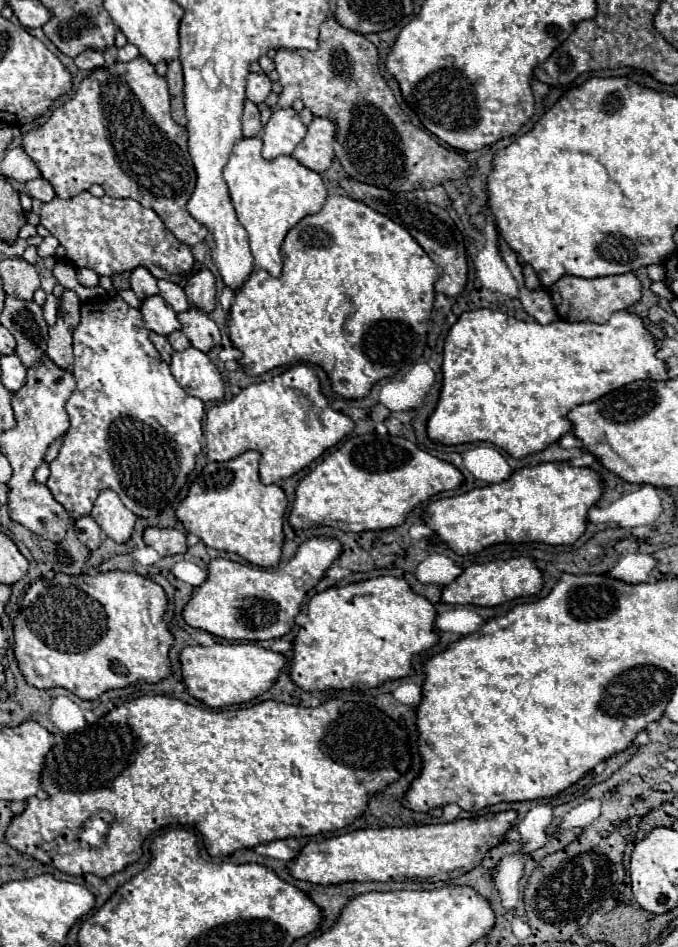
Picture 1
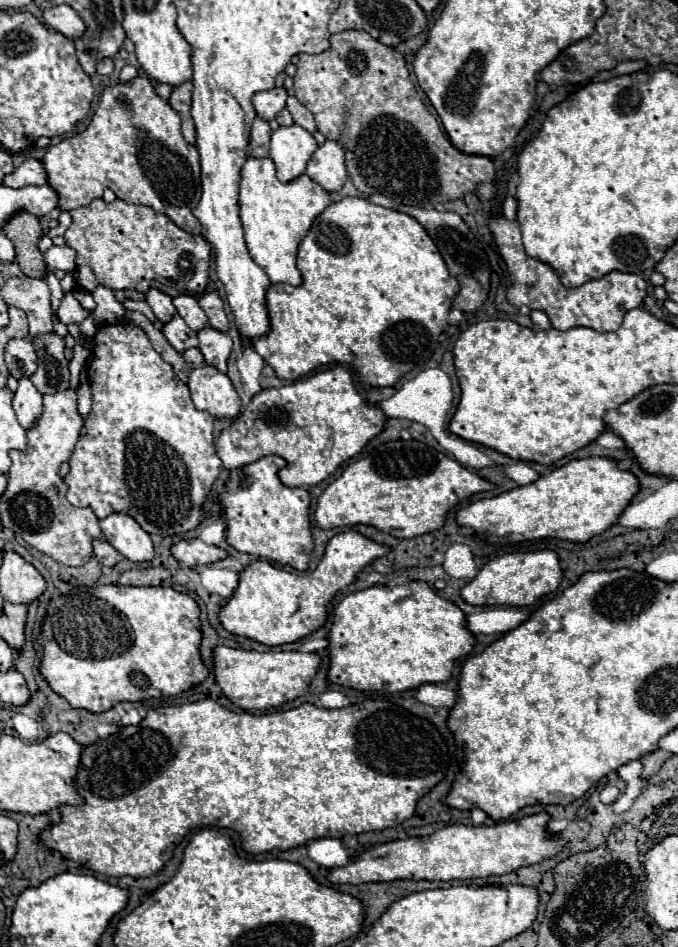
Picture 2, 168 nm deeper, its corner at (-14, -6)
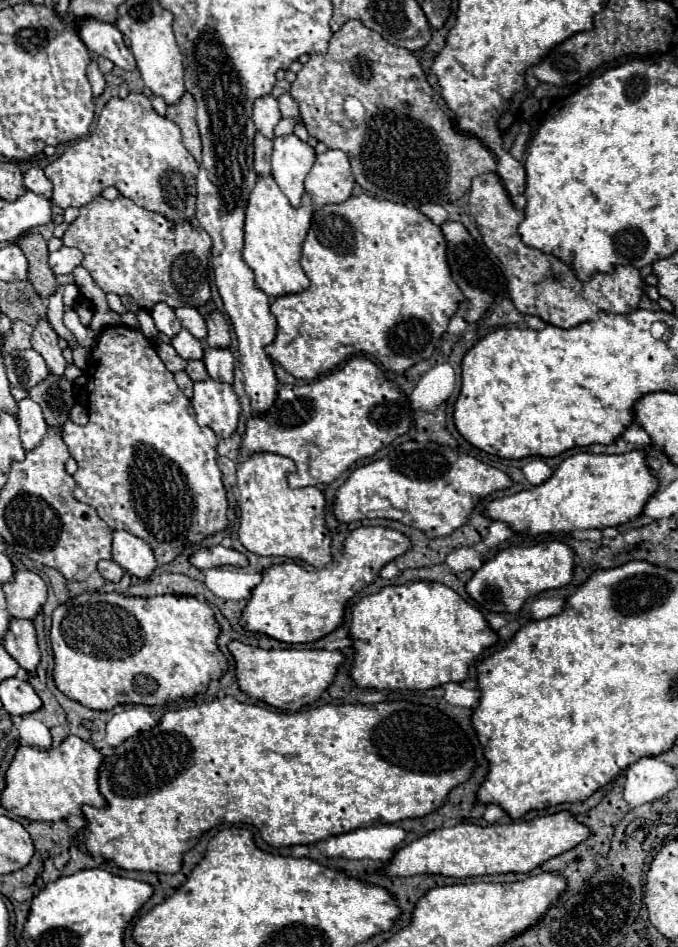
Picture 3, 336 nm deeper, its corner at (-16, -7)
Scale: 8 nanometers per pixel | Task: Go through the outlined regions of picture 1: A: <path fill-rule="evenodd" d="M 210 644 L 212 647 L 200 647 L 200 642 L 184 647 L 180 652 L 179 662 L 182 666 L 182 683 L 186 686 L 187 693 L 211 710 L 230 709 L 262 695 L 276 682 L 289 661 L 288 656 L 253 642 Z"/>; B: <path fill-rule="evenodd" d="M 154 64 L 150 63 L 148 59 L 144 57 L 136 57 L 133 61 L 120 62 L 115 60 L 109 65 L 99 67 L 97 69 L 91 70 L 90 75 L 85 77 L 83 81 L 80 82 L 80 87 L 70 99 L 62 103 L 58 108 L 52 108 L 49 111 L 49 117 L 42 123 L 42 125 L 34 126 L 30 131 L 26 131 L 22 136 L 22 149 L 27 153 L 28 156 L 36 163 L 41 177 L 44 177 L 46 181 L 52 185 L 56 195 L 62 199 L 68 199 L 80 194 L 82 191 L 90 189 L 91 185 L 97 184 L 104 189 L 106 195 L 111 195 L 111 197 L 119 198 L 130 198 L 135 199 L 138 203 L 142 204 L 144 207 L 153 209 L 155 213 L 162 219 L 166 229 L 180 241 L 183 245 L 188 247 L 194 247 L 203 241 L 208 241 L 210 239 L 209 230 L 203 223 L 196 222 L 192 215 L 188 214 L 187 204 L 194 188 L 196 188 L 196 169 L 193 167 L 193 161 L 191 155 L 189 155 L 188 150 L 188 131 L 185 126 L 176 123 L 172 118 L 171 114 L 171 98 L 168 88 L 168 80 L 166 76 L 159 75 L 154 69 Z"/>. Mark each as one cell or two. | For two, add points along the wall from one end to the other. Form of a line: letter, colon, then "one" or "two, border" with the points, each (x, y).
A: one
B: one

